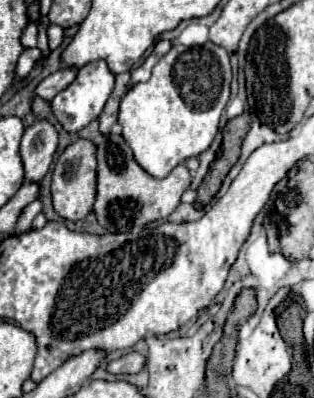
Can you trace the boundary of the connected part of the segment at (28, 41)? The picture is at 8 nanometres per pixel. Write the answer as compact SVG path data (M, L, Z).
M29 20L29 24L25 26L23 36L21 36L21 44L23 44L25 48L33 48L33 46L37 46L37 24L35 24L35 22Z

